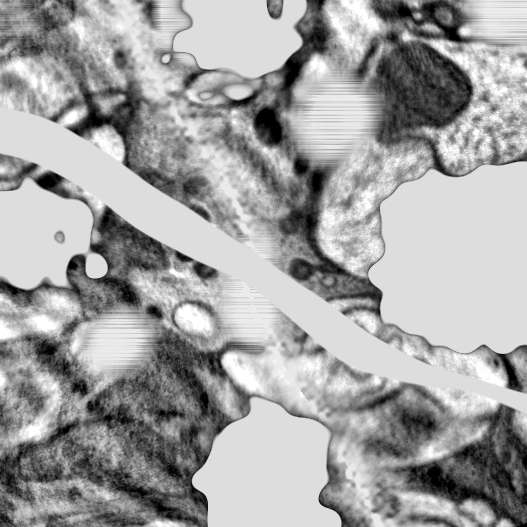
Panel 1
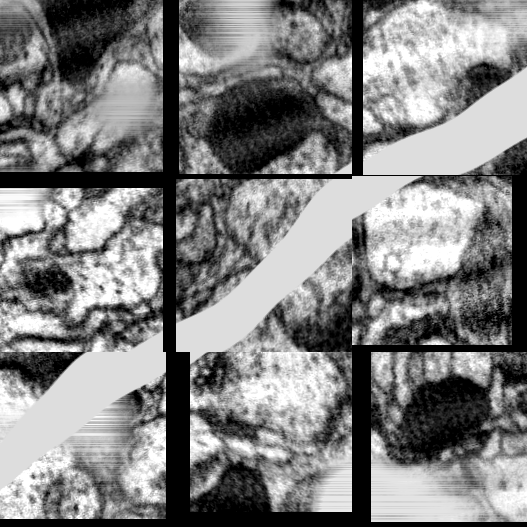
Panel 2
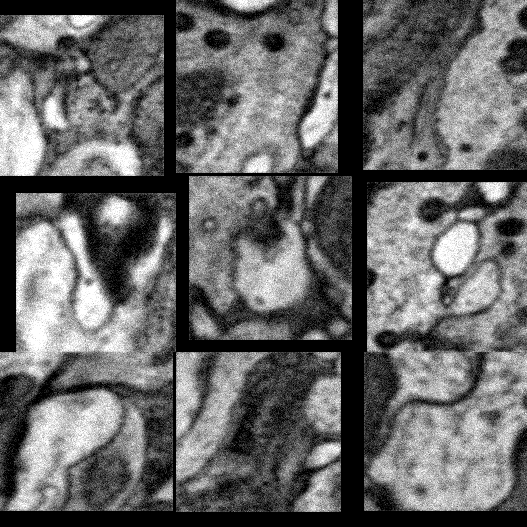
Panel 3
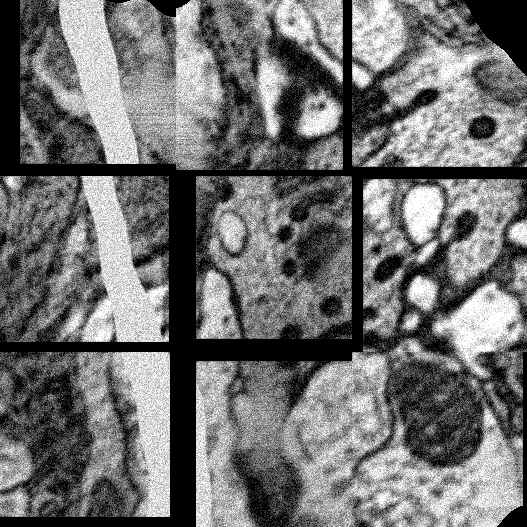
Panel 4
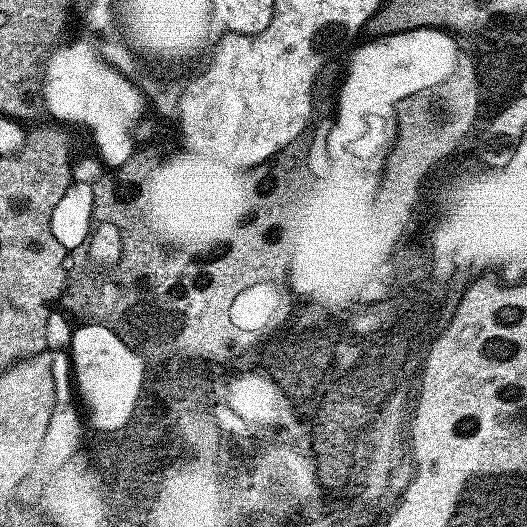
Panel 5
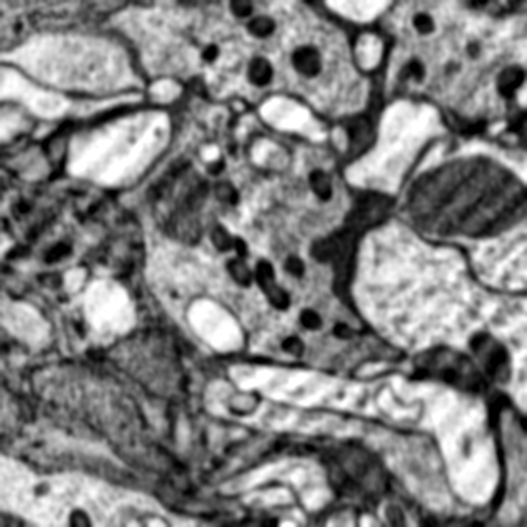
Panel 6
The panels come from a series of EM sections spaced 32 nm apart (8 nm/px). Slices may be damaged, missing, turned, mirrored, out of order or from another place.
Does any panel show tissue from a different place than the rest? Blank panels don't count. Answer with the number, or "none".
2

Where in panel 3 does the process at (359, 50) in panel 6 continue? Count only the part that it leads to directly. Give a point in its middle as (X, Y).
(203, 325)

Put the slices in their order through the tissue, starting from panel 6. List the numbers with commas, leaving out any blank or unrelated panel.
6, 5, 1, 4, 3

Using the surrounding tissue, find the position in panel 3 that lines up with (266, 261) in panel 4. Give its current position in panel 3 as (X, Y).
(249, 120)

